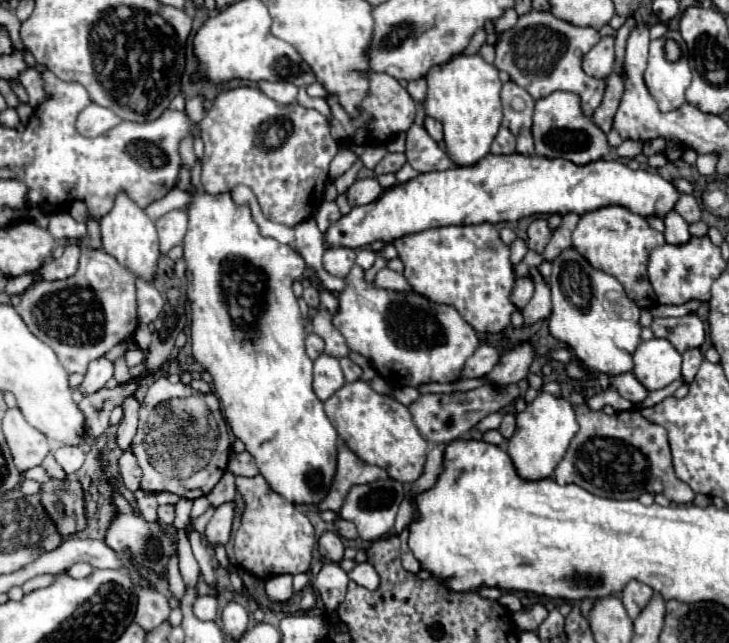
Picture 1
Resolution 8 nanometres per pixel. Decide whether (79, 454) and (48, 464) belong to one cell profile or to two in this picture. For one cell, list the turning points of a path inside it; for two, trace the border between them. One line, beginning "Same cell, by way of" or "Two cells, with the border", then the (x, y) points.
Two cells, with the border (52, 453), (55, 459), (57, 460), (57, 463), (59, 463), (59, 465), (61, 465), (61, 467), (66, 471), (69, 478)

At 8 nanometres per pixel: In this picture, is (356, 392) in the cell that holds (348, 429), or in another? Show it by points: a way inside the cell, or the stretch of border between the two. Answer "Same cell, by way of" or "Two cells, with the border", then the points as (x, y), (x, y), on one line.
Same cell, by way of (353, 411)

